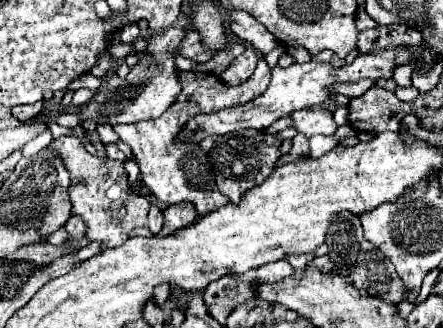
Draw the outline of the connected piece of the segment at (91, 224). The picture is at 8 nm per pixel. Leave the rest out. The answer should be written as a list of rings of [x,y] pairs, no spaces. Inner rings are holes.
[[[62,136],[50,144],[60,152],[64,158],[66,168],[72,174],[72,188],[70,188],[70,200],[72,200],[72,216],[78,216],[86,224],[86,236],[90,242],[100,242],[102,248],[116,248],[130,238],[130,230],[146,226],[146,216],[150,210],[150,202],[128,190],[128,176],[120,162],[114,162],[110,158],[102,160],[98,156],[92,156],[86,152],[86,148],[80,144],[74,136]]]

